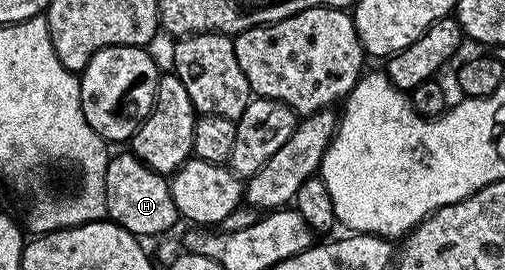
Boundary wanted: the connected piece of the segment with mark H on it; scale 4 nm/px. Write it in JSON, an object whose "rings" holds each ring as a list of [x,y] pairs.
{"rings":[[[131,153],[116,155],[107,160],[104,165],[104,204],[108,210],[107,218],[124,227],[131,235],[145,237],[144,235],[160,235],[168,231],[178,222],[176,206],[172,200],[172,189],[169,180],[150,168],[141,159]]]}

